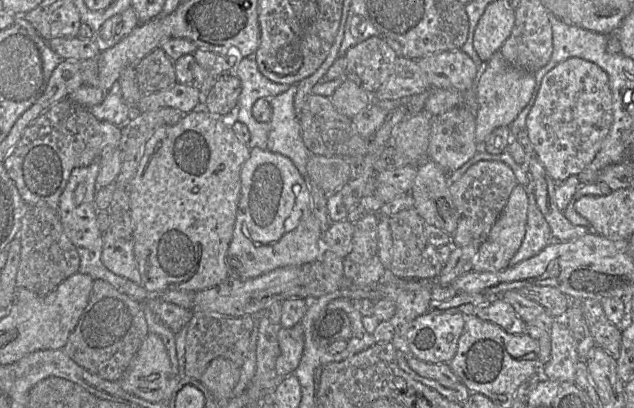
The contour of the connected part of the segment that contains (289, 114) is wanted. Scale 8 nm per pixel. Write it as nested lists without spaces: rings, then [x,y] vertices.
[[[297,85],[271,99],[272,117],[269,122],[267,150],[289,158],[299,173],[307,178],[306,165],[312,156],[301,134],[299,119],[294,109]]]

